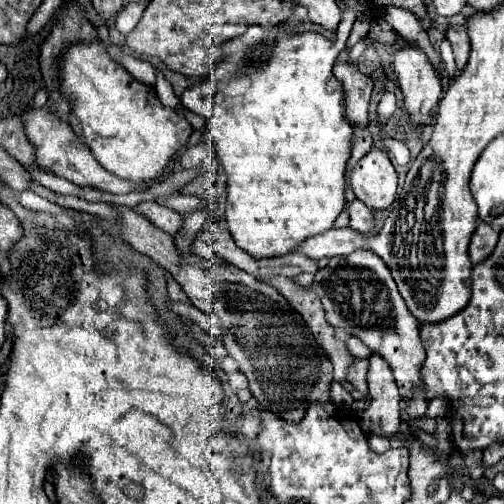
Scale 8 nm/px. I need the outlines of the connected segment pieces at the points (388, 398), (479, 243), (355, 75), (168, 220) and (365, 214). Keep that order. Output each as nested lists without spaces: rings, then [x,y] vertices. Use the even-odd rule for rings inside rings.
[[[374,352],[368,358],[368,396],[370,396],[370,408],[362,414],[362,430],[366,434],[380,434],[380,436],[394,436],[400,426],[400,414],[398,414],[398,386],[392,374],[390,364]]]
[[[480,222],[478,228],[476,228],[474,234],[472,234],[470,248],[468,248],[468,254],[470,254],[472,264],[482,262],[482,260],[494,250],[494,244],[496,244],[496,242],[498,242],[498,232]]]
[[[340,52],[334,64],[334,76],[338,76],[344,92],[344,114],[352,126],[352,130],[368,130],[368,102],[372,94],[374,82],[362,74],[360,70],[348,66],[348,52]]]
[[[140,202],[140,204],[136,206],[136,210],[138,210],[142,216],[146,216],[152,224],[156,224],[158,228],[162,228],[164,232],[168,232],[168,234],[172,234],[172,236],[176,236],[178,228],[180,228],[180,224],[182,224],[182,216],[180,216],[180,214],[178,214],[178,218],[174,218],[174,212],[172,212],[170,208],[160,206],[160,204],[156,204],[156,202]]]
[[[354,200],[346,206],[346,212],[350,216],[350,228],[364,234],[368,230],[372,230],[374,226],[374,216],[372,216],[372,210],[366,208],[360,200]]]

